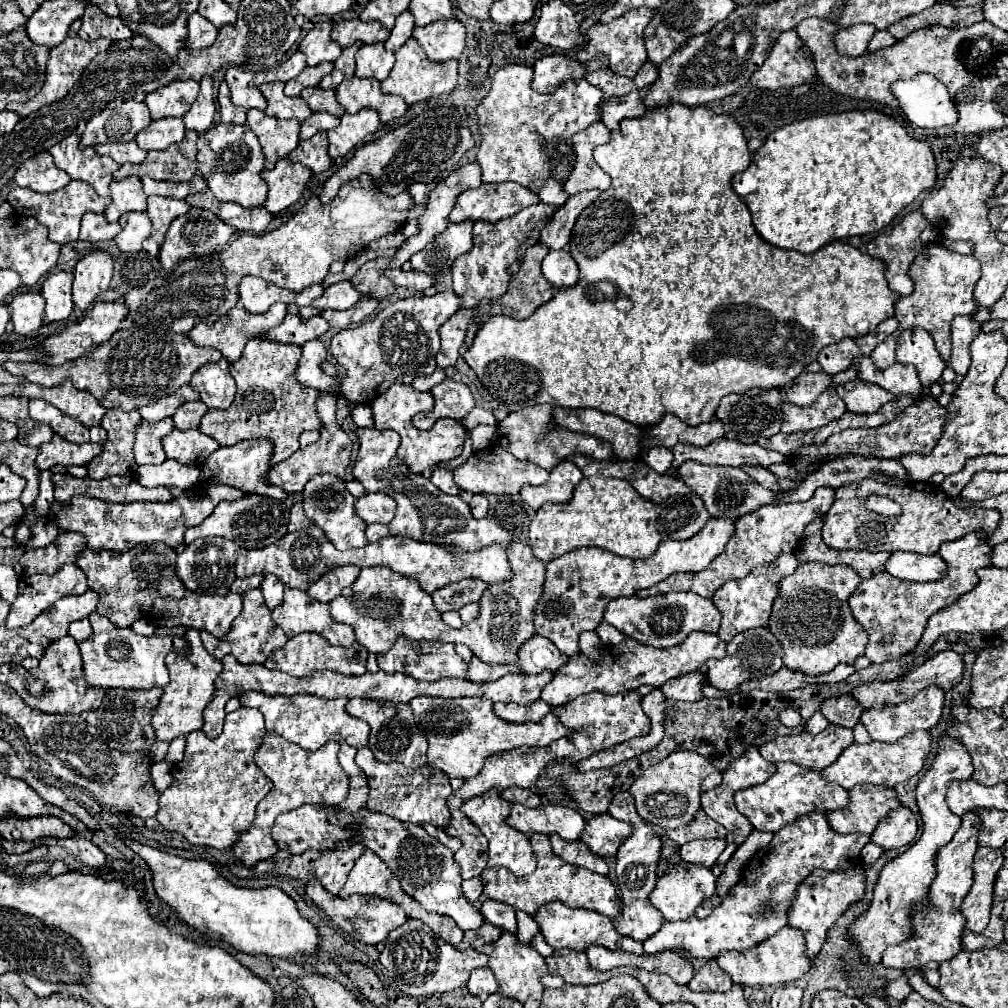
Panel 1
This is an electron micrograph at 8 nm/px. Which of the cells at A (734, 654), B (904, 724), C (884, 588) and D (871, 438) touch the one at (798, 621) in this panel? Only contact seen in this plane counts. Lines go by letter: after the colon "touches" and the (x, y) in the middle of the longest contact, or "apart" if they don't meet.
A: touches (778, 642)
B: apart
C: touches (856, 619)
D: apart

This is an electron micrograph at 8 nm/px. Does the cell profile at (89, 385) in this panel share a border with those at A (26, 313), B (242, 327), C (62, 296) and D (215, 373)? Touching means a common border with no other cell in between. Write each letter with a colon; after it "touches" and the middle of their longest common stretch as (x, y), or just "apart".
A: apart
B: touches (205, 346)
C: apart
D: touches (200, 366)

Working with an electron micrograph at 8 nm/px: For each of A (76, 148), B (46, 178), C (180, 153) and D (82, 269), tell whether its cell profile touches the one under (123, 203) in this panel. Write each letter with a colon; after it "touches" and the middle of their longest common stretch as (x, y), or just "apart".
A: touches (109, 187)
B: apart
C: touches (128, 176)
D: apart

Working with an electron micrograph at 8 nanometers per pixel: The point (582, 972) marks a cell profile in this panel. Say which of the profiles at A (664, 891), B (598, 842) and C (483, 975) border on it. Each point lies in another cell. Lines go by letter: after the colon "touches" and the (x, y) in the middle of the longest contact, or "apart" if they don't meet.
A: apart
B: apart
C: apart

